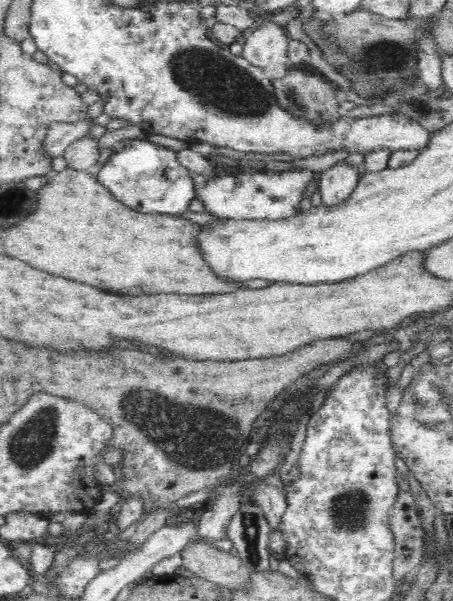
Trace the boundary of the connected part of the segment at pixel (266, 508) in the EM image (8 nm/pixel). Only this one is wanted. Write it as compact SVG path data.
M263 482L252 488L249 500L259 505L266 514L272 530L277 530L277 522L287 508L285 492L274 484Z

